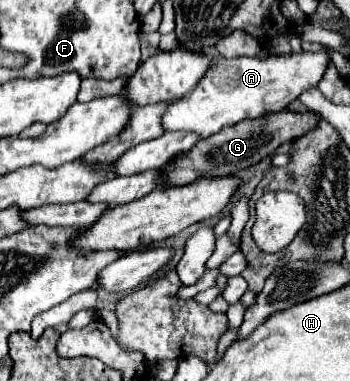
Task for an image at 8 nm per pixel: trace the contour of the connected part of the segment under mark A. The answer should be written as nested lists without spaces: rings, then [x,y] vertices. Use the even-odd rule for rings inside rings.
[[[291,52],[267,58],[231,58],[217,60],[197,82],[191,94],[169,102],[163,114],[165,132],[195,132],[201,138],[217,134],[221,128],[241,120],[255,120],[285,110],[303,90],[317,86],[329,64],[325,52]]]

